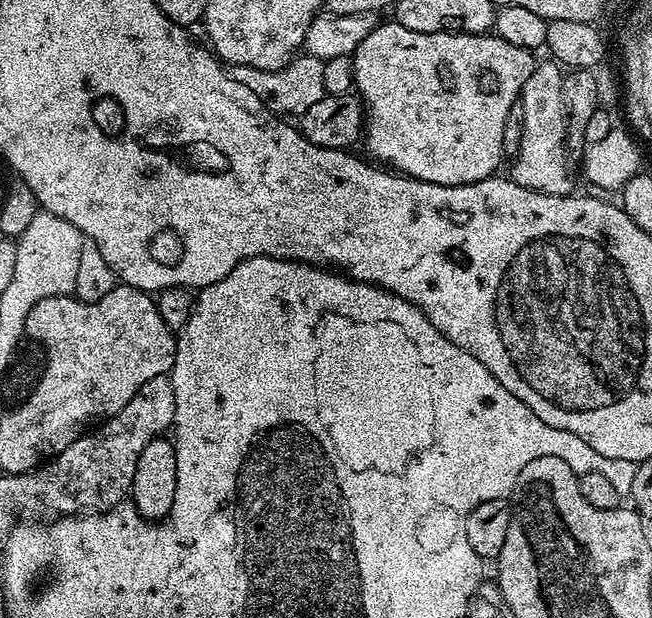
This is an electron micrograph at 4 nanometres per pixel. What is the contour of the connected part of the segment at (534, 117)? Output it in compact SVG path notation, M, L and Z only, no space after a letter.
M555 62L537 63L534 74L526 78L518 103L522 106L522 142L518 154L511 157L510 178L526 190L538 190L542 194L566 196L573 191L572 176L568 173L570 157L564 143L564 107L562 106L562 82L564 72Z

